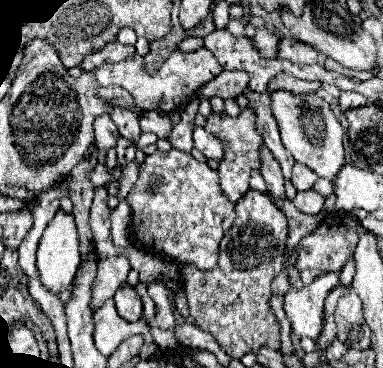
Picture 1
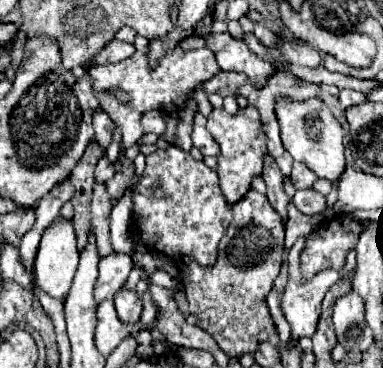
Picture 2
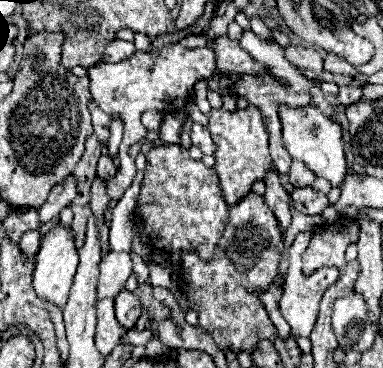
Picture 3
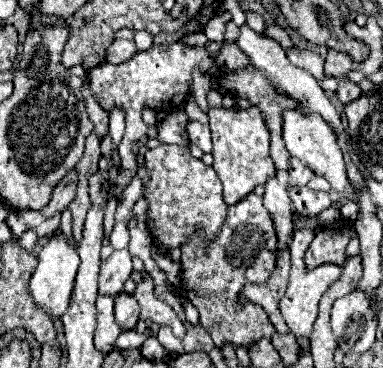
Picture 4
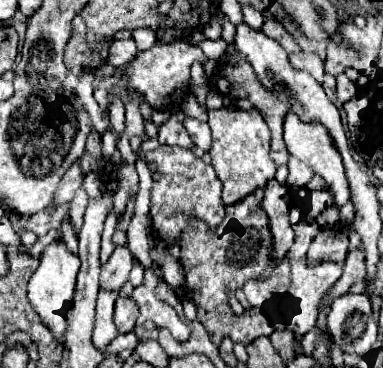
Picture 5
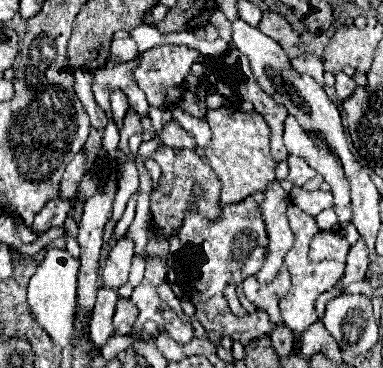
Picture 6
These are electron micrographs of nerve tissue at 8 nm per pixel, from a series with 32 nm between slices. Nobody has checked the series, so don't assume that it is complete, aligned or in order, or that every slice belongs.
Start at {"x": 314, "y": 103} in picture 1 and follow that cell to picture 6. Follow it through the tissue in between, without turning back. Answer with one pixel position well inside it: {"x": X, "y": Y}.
{"x": 309, "y": 145}

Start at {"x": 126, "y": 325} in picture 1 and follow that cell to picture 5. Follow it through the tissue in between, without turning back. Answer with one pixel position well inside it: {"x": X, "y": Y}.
{"x": 104, "y": 332}

